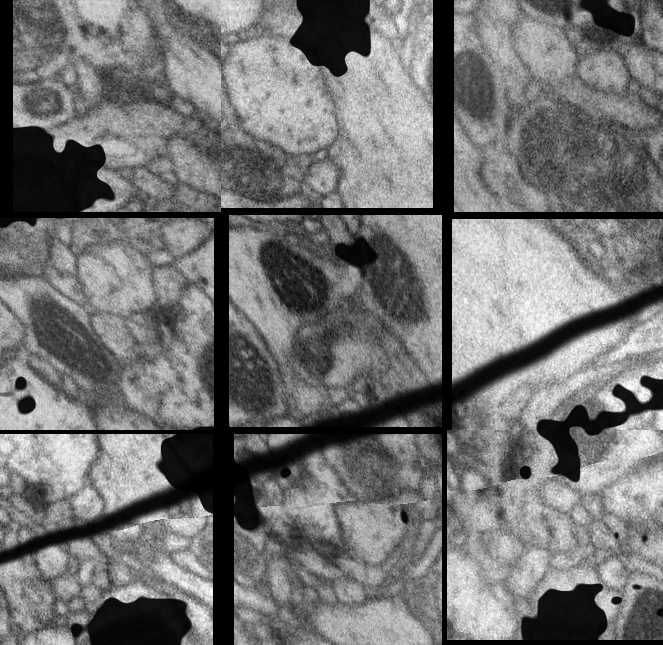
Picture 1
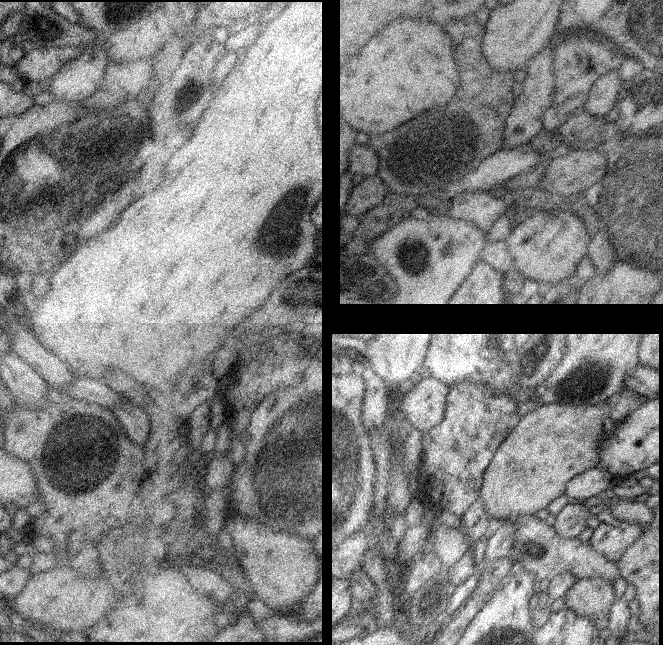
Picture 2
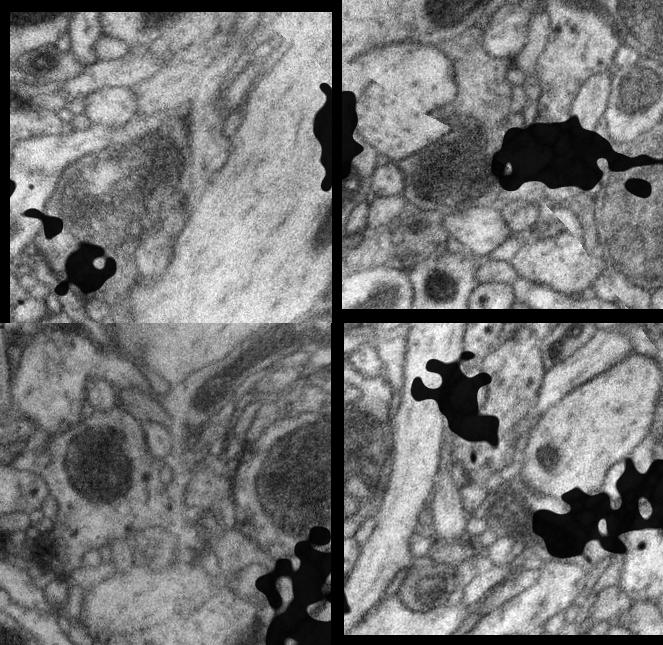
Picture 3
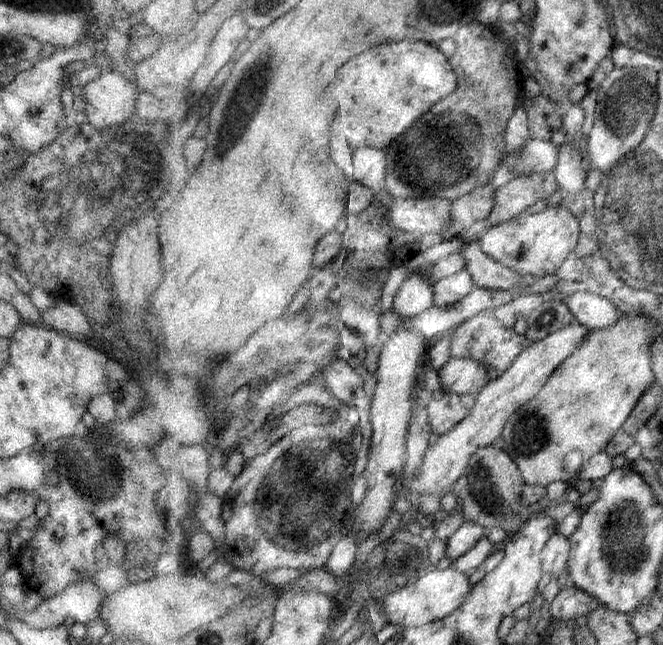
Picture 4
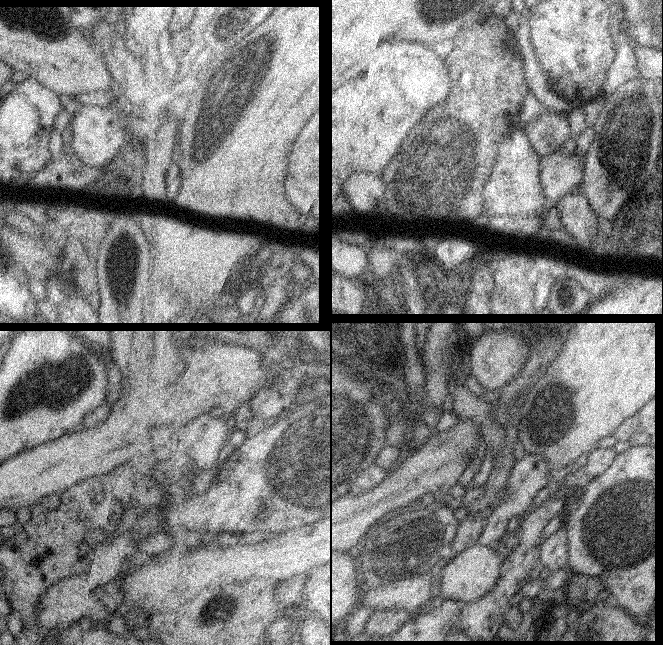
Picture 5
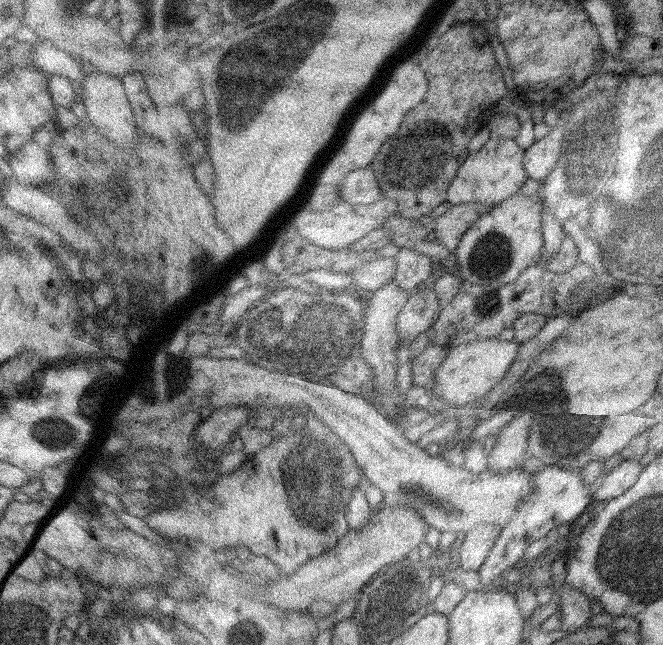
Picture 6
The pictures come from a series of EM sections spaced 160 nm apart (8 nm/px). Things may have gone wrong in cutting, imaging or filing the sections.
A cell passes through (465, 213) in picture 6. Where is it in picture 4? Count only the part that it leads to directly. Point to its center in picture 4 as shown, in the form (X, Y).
(511, 201)

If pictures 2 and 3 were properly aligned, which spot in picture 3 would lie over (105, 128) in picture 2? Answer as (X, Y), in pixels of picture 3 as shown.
(143, 149)

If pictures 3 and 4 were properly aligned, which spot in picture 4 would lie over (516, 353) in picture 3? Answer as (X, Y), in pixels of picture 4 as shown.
(489, 340)

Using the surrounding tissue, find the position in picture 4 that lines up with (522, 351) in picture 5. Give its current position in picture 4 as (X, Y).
(510, 360)

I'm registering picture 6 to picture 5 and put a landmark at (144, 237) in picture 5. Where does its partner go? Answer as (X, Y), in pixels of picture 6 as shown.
(168, 267)

